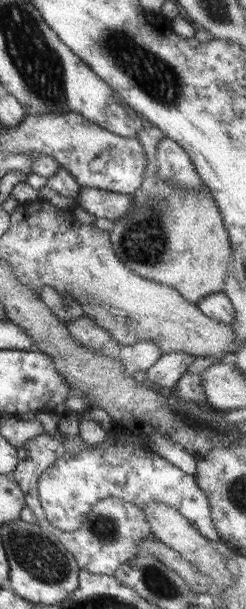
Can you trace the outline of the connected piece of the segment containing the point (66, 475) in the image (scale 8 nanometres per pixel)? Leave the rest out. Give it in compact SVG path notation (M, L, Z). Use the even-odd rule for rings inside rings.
M104 440L104 442L100 442L100 444L89 445L88 448L86 448L86 450L82 450L82 452L72 452L72 450L68 448L66 453L64 453L62 457L56 459L52 466L48 467L46 471L43 471L41 473L40 477L37 480L37 486L38 498L41 502L41 506L45 511L47 518L45 524L49 526L54 526L63 531L72 532L78 530L78 528L80 528L80 526L82 526L83 523L86 521L87 514L92 510L92 508L94 508L96 503L104 500L115 501L118 499L124 499L126 502L131 502L132 504L135 504L140 508L154 501L172 506L176 510L180 511L180 514L182 514L183 517L186 517L188 521L194 523L194 527L198 529L198 532L202 534L202 536L205 536L206 538L208 538L208 540L211 541L221 540L216 527L214 526L214 523L210 518L210 504L208 502L208 498L206 498L205 492L198 486L195 476L191 474L186 474L186 472L184 472L181 468L174 466L174 464L168 462L168 460L162 458L162 456L154 452L152 452L152 454L148 454L148 450L144 450L144 448L138 448L138 446L134 446L134 448L132 448L132 444L124 444L122 440L120 440L118 444L114 444L114 446L112 446L112 444L109 444L108 442L105 442Z

